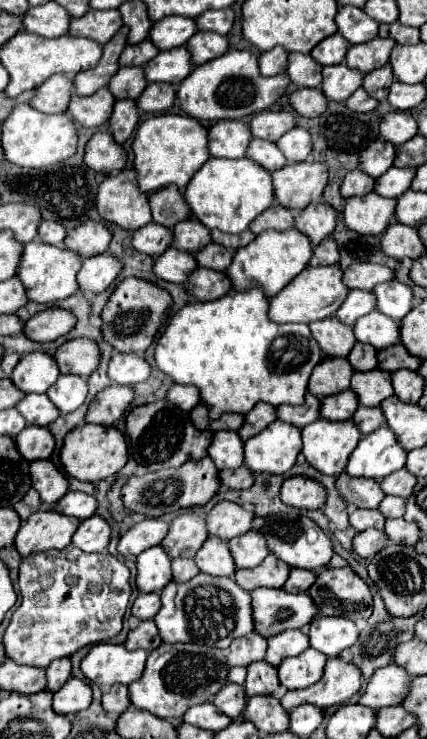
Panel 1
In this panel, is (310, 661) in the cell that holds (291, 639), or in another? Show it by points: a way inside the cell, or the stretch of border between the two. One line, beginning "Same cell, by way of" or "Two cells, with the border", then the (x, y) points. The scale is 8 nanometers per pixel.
Two cells, with the border (277, 667), (284, 660), (287, 660), (292, 656), (298, 656), (298, 654), (301, 654), (302, 652), (304, 652), (304, 650), (307, 650), (309, 647)

